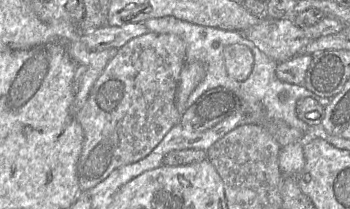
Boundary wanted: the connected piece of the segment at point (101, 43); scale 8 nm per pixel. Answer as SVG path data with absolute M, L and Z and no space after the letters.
M143 22L129 23L122 26L103 26L90 34L83 34L82 41L90 51L105 49L119 50L129 40L146 34L148 28Z

